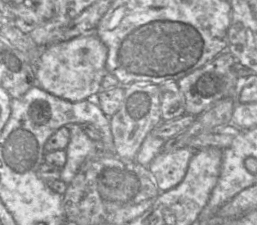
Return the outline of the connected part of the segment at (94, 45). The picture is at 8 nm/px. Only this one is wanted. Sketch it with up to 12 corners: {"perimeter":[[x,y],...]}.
{"perimeter":[[95,32],[43,48],[37,85],[61,99],[101,90],[107,46]]}

